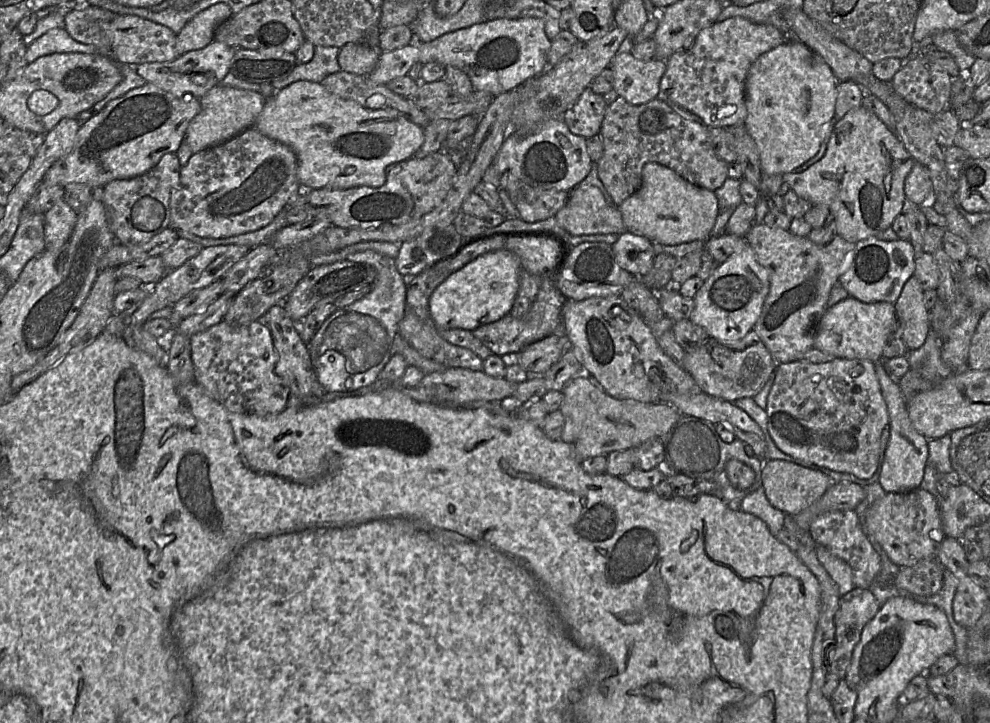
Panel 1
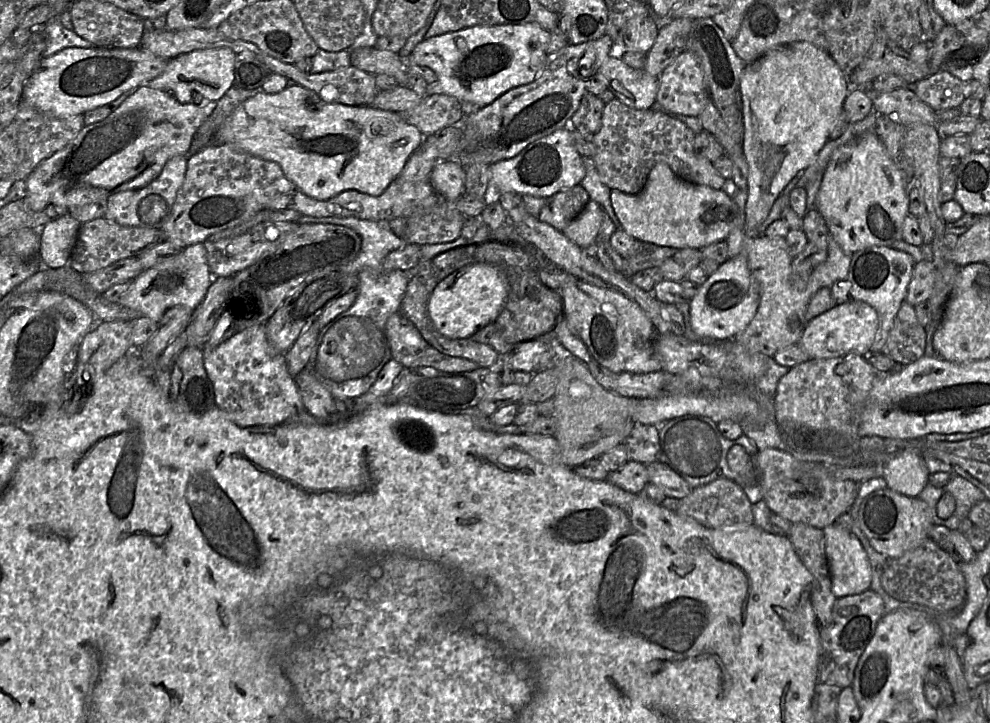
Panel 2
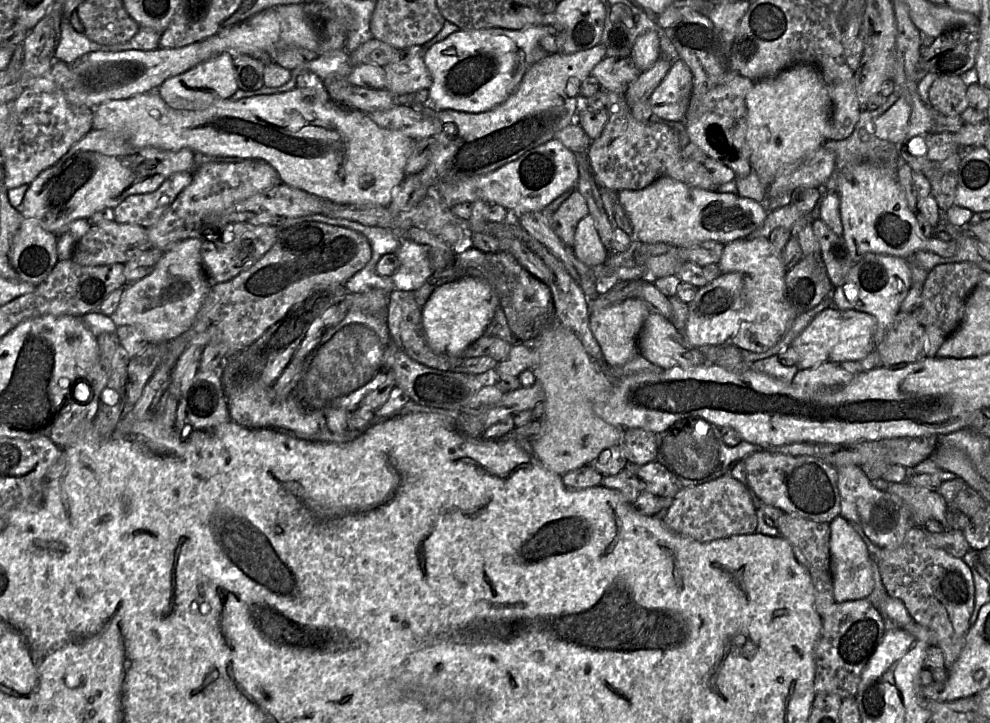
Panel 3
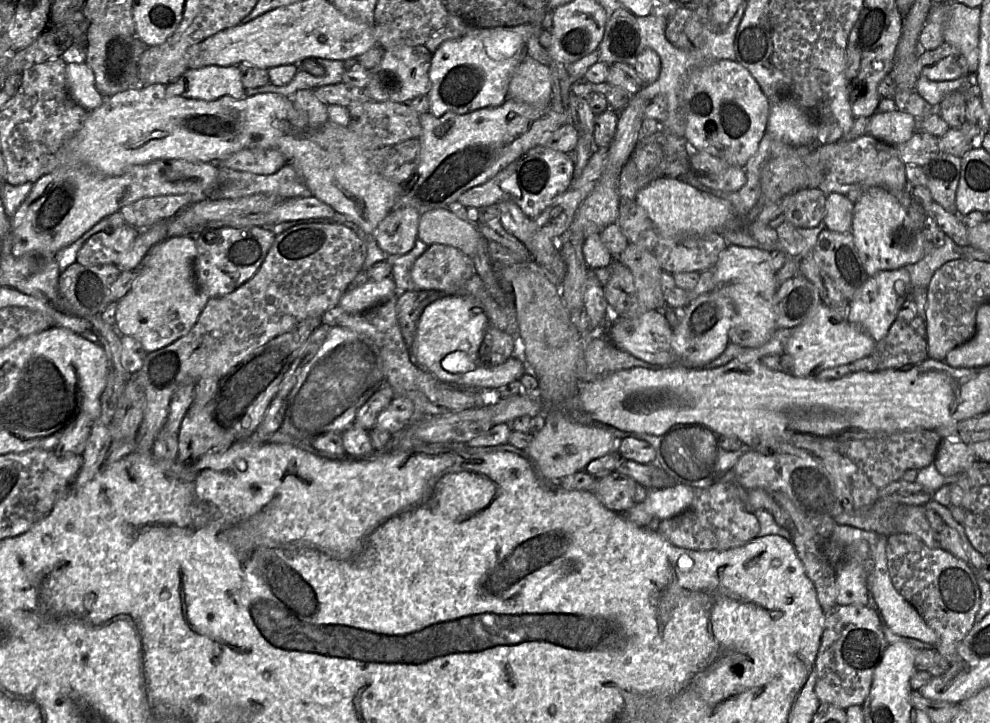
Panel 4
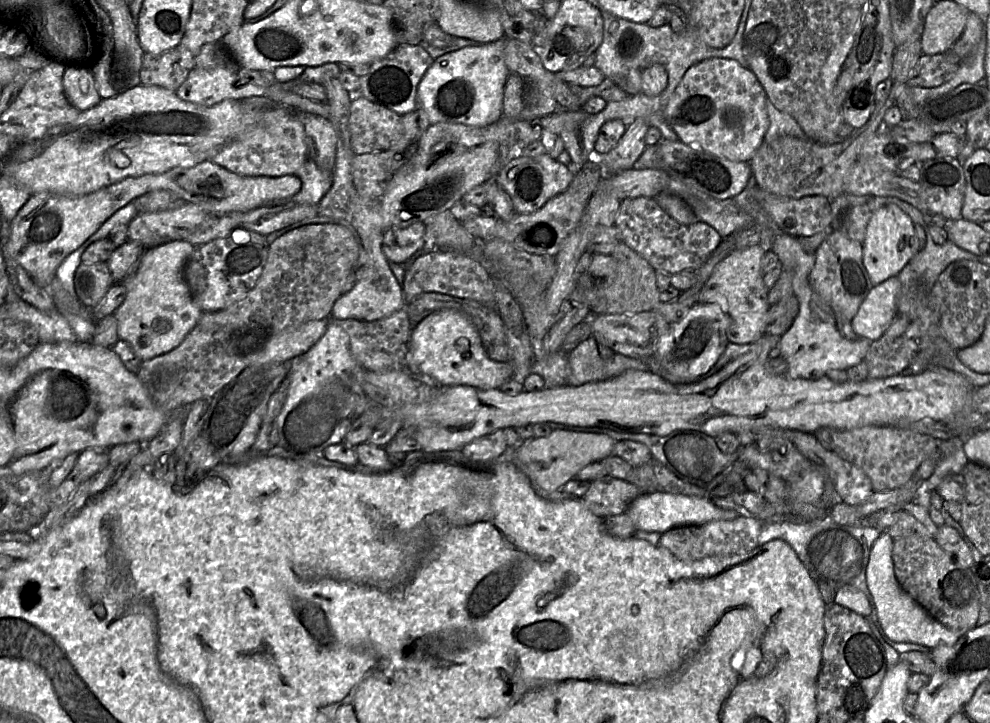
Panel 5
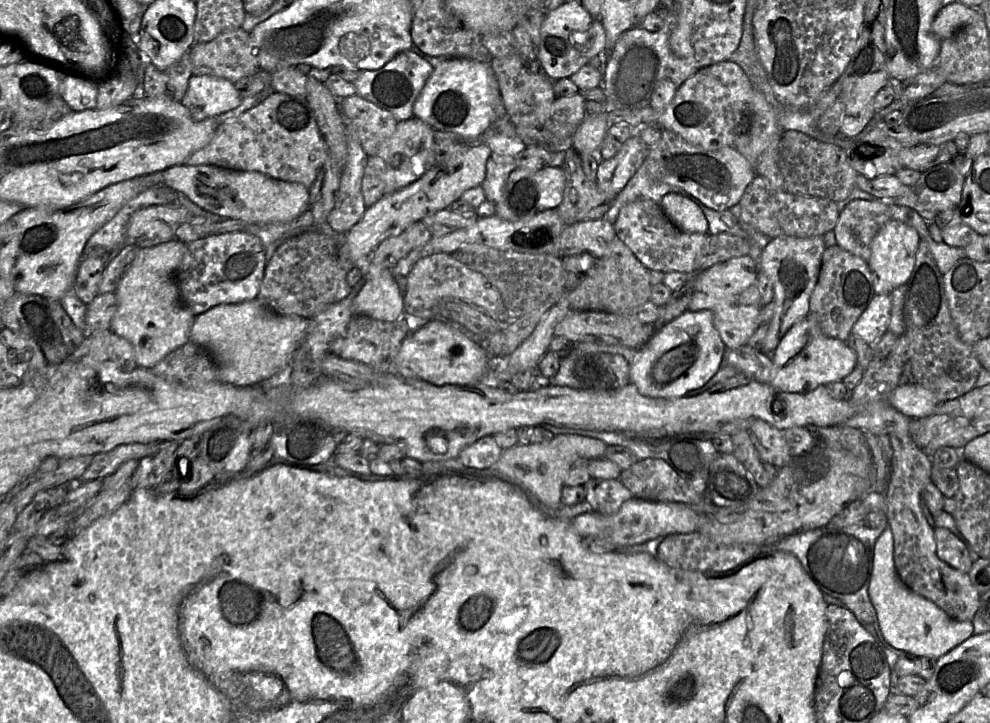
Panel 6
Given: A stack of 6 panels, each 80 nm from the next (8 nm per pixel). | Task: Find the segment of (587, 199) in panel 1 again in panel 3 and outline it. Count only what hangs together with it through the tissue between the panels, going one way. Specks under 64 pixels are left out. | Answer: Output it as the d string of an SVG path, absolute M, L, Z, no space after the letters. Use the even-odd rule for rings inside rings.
M590 213L577 225L573 249L576 257L588 267L602 265L608 259L609 252L601 242L595 220Z

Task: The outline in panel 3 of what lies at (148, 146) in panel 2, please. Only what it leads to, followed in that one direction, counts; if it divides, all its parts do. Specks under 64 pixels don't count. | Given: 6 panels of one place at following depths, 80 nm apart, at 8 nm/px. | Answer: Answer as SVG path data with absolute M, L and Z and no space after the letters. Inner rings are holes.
M91 129L81 140L75 143L69 151L53 166L43 170L34 181L29 184L29 187L24 195L23 201L18 208L21 215L27 219L35 220L44 230L58 236L67 231L71 223L75 220L89 218L94 213L102 211L104 209L114 209L121 202L123 202L128 196L135 194L146 194L156 191L161 184L169 178L171 175L177 172L192 172L196 167L195 155L192 150L189 148L183 148L179 151L164 150L159 148L145 147L145 148L136 148L132 146L124 137L115 134L107 130L97 130Z

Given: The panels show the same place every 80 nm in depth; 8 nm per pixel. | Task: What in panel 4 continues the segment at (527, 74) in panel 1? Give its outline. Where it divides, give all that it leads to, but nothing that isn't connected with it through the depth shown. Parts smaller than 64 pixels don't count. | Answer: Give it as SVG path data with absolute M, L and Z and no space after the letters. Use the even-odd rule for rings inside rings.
M534 11L534 21L513 27L473 27L456 39L443 42L432 53L428 71L431 88L429 109L435 117L448 112L466 114L483 108L500 106L508 95L510 80L527 55L532 25L543 25L541 11Z

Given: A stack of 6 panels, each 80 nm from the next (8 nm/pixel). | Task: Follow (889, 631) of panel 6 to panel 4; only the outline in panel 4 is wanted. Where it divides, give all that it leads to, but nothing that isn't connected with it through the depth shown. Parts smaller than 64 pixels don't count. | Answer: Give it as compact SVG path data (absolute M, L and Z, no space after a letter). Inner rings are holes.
M879 536L877 545L873 551L872 570L868 578L869 596L872 595L876 602L876 610L880 615L882 625L887 626L896 635L917 639L935 647L938 642L936 632L926 624L919 612L892 584L887 567L886 546L887 537Z

